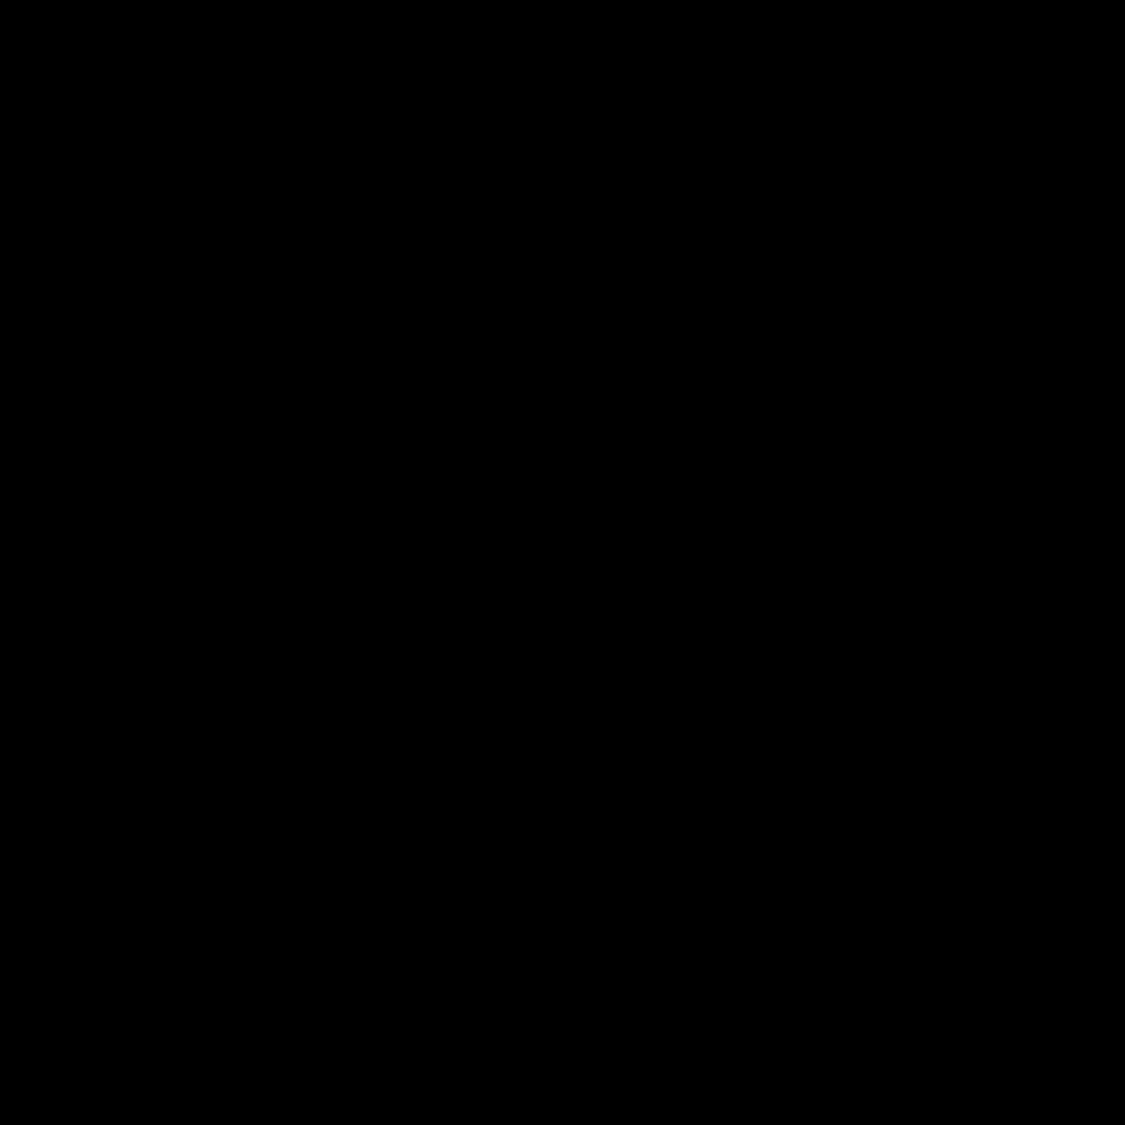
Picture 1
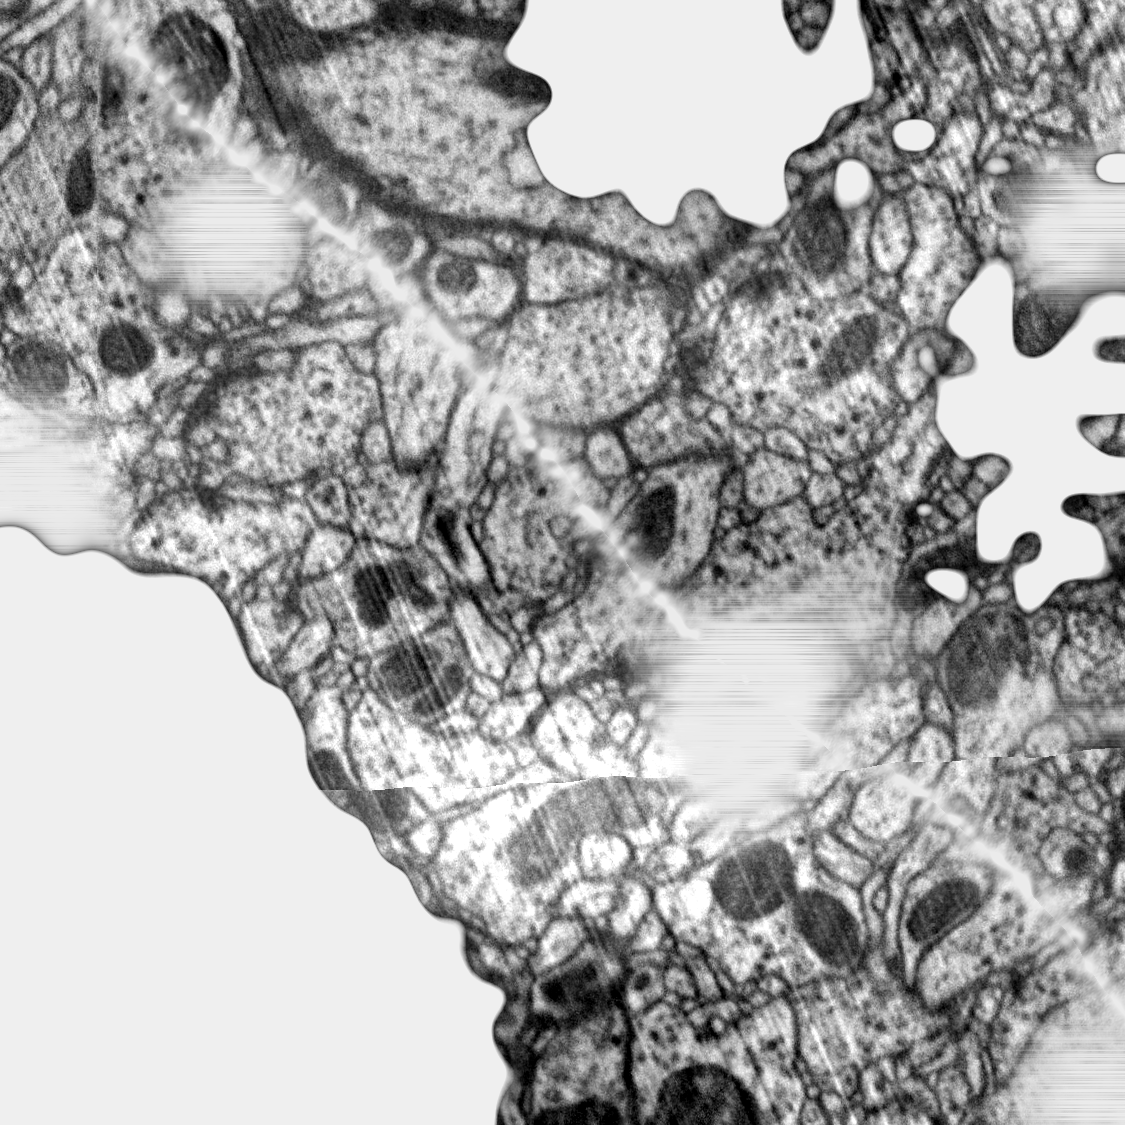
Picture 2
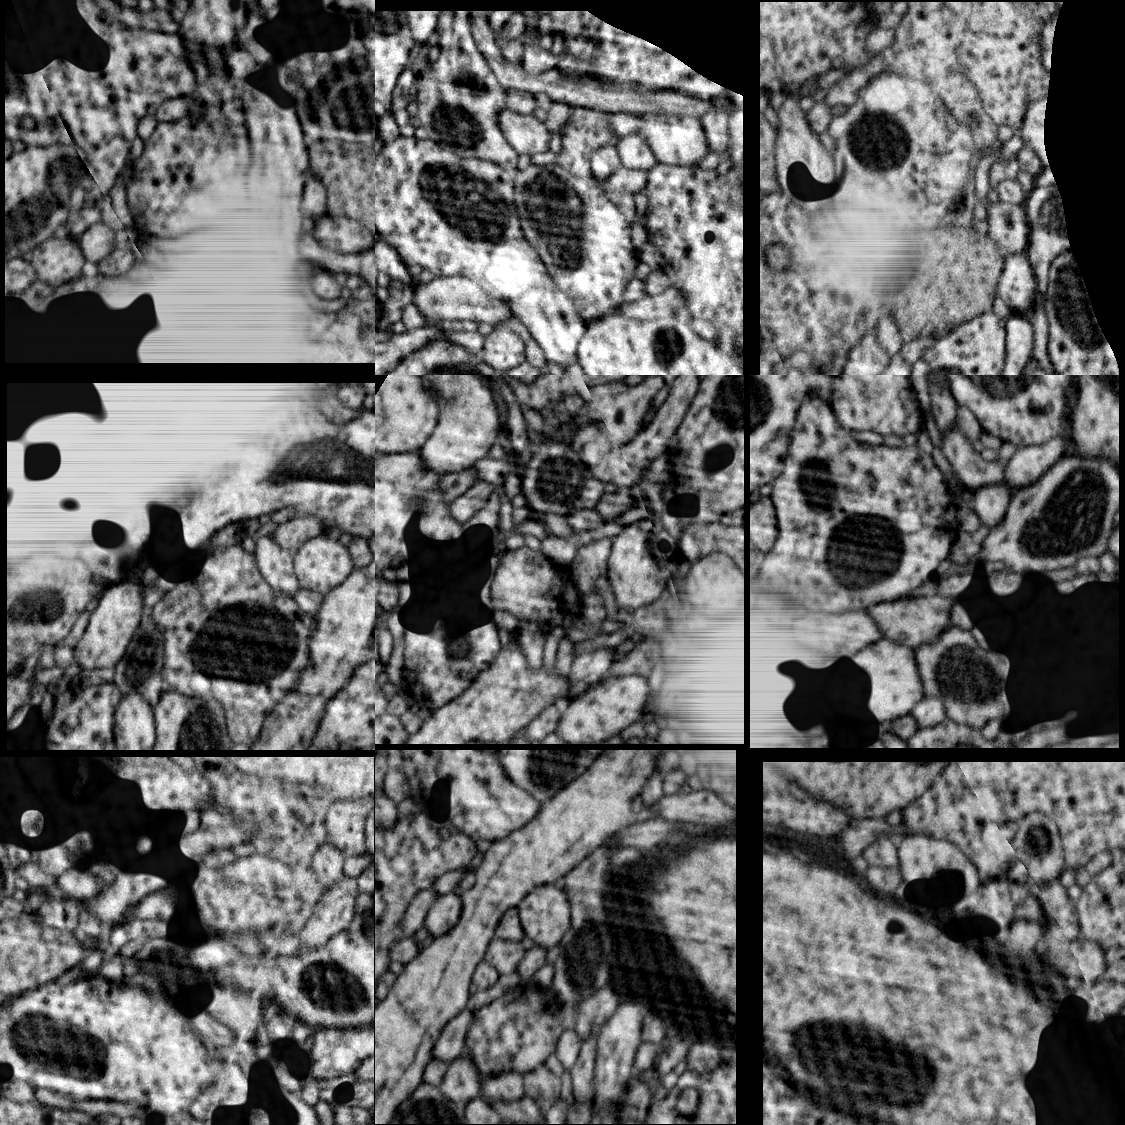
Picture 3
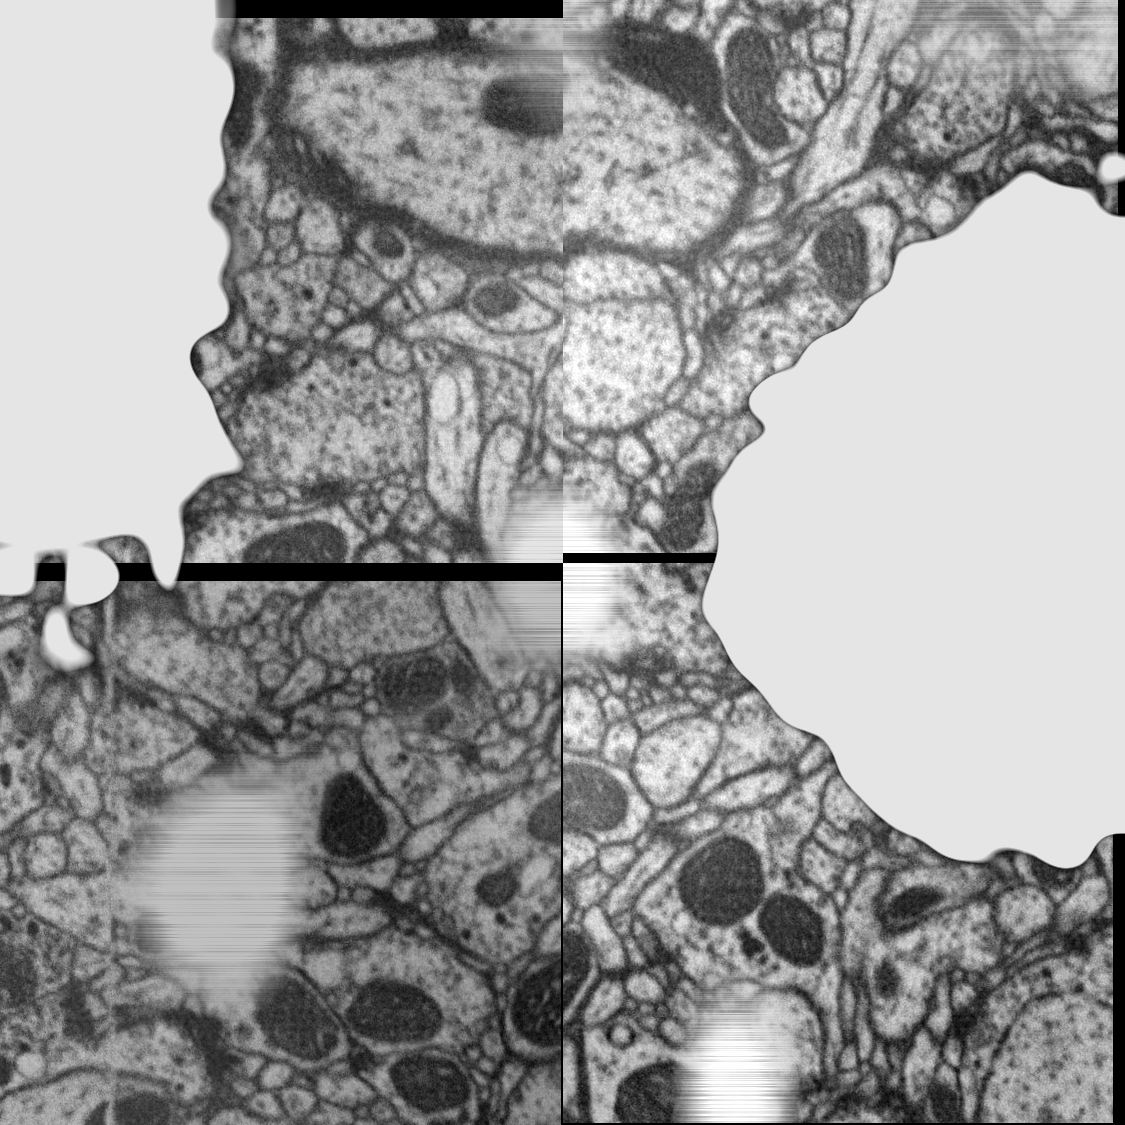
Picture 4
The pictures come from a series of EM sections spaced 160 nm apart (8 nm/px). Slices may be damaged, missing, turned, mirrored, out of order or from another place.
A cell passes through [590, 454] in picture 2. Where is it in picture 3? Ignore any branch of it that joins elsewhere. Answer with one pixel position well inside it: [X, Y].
[95, 242]

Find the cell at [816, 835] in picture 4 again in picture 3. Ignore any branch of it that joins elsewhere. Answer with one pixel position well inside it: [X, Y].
[698, 539]

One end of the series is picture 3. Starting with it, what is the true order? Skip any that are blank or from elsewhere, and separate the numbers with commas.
3, 4, 2

